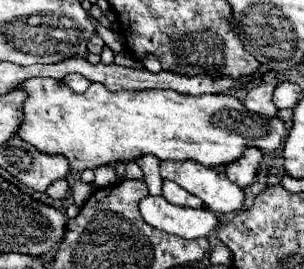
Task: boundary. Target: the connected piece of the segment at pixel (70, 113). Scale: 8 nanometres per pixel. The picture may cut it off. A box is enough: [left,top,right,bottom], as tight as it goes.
[17,78,287,170]

